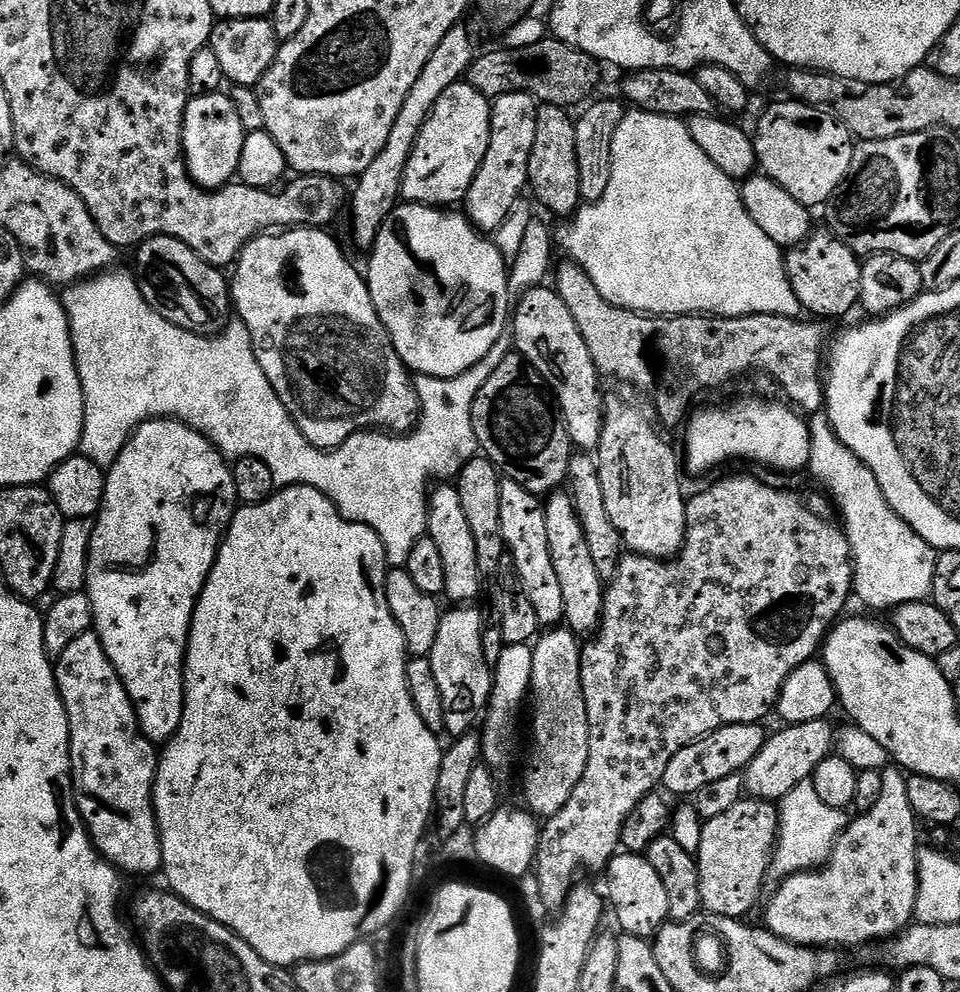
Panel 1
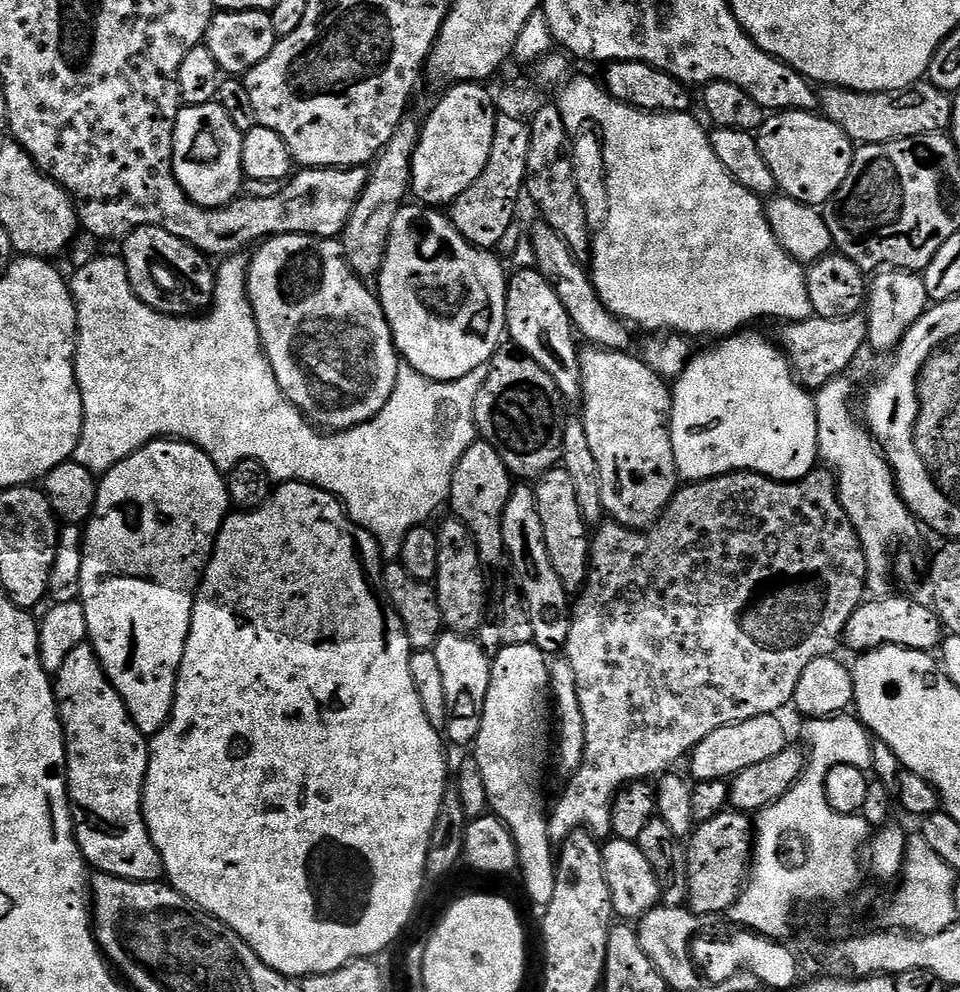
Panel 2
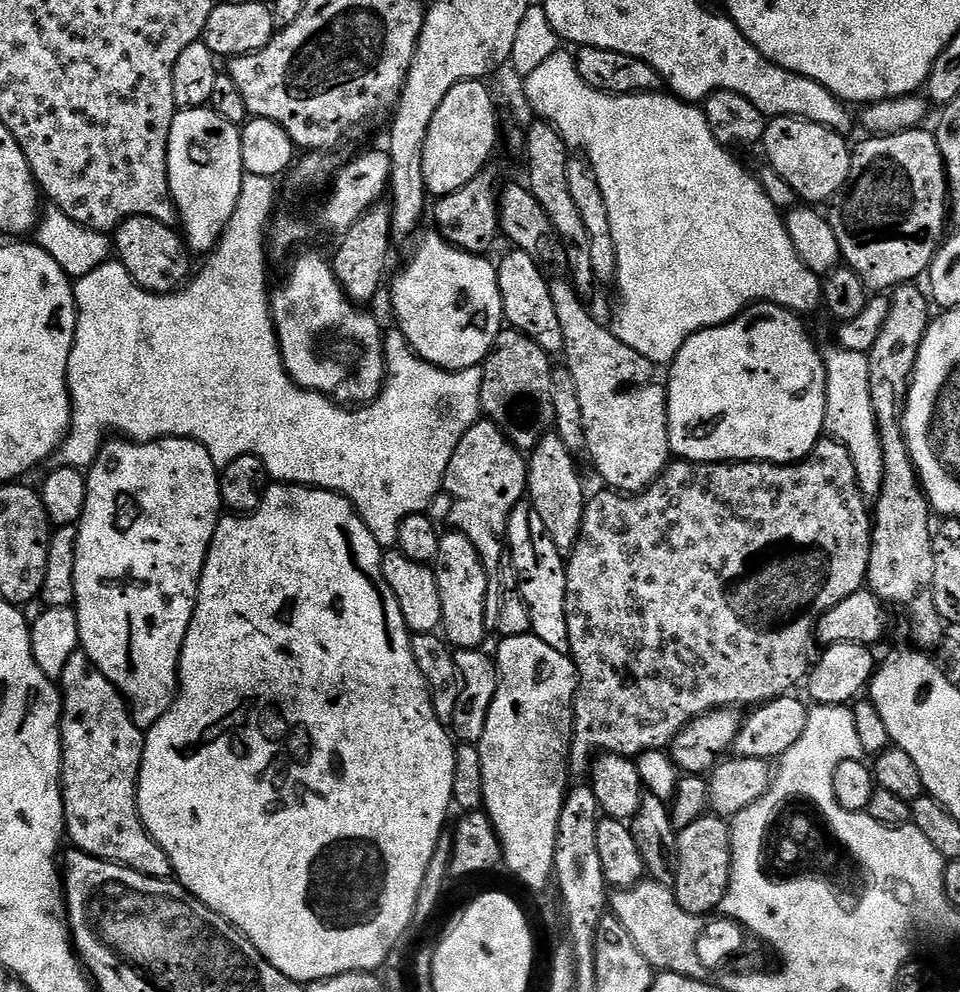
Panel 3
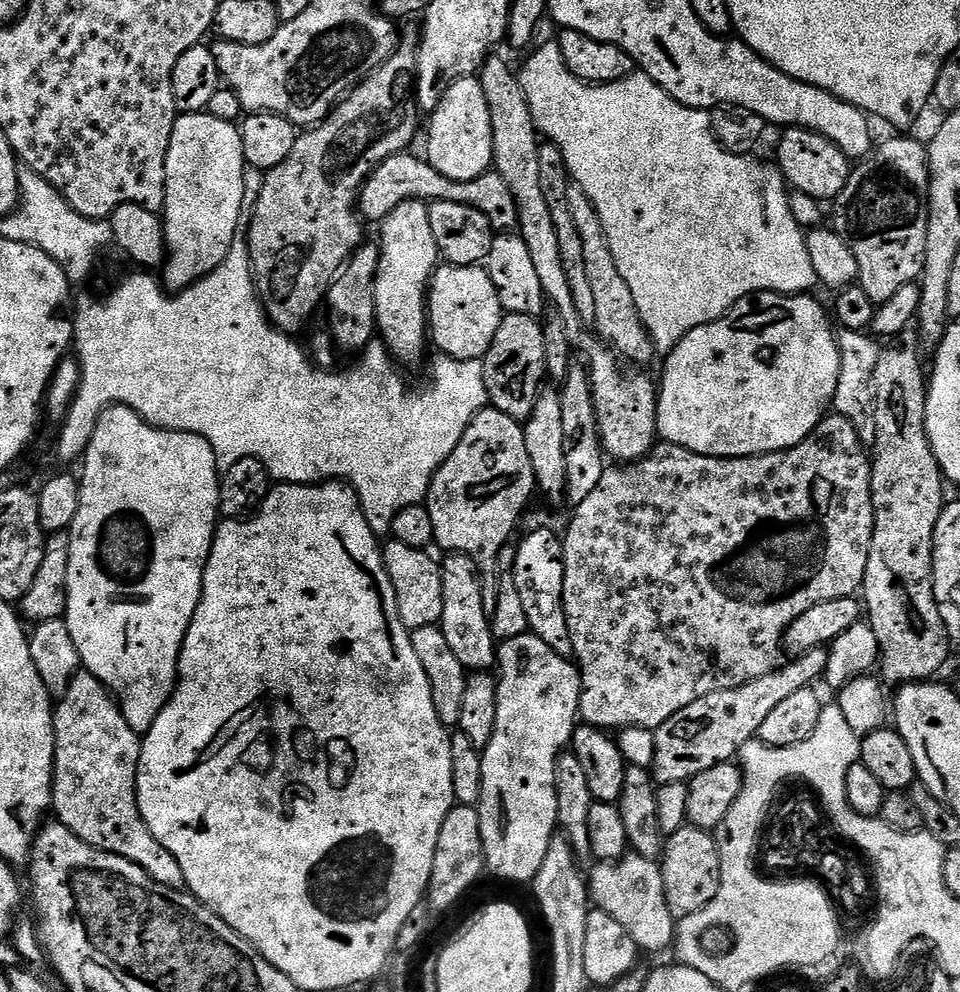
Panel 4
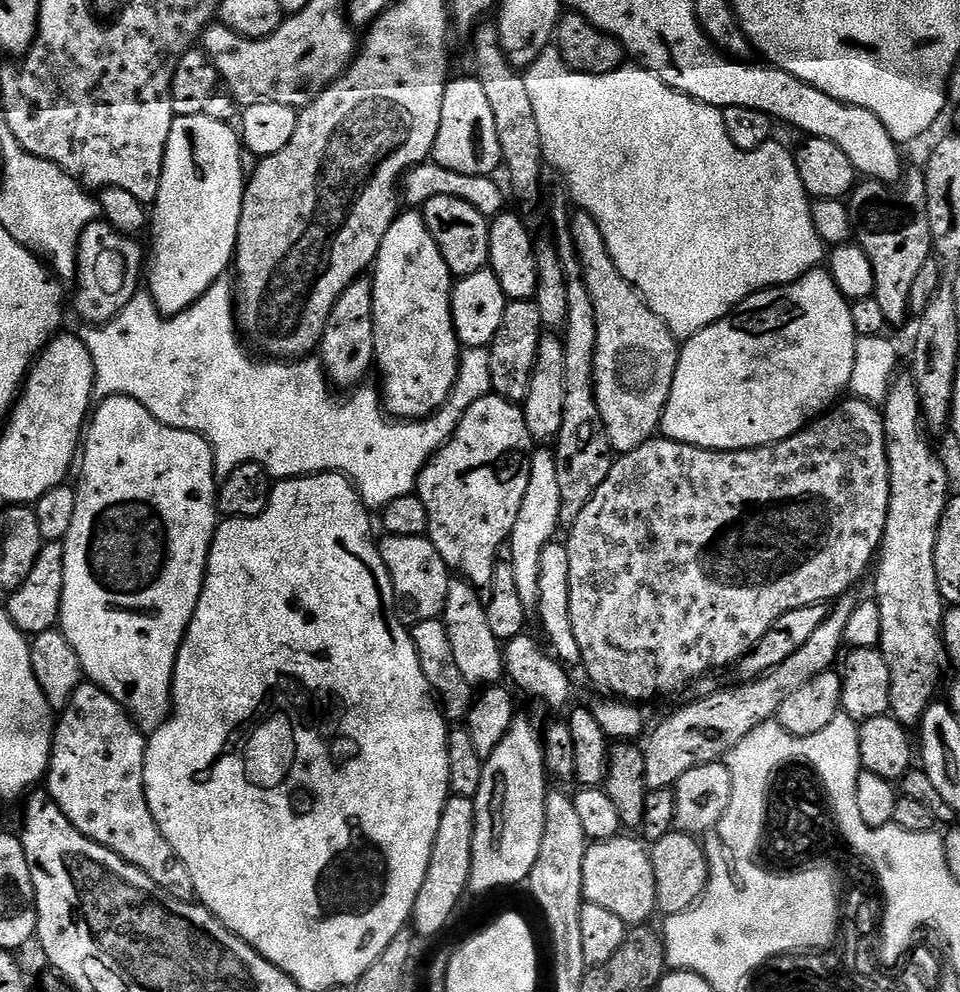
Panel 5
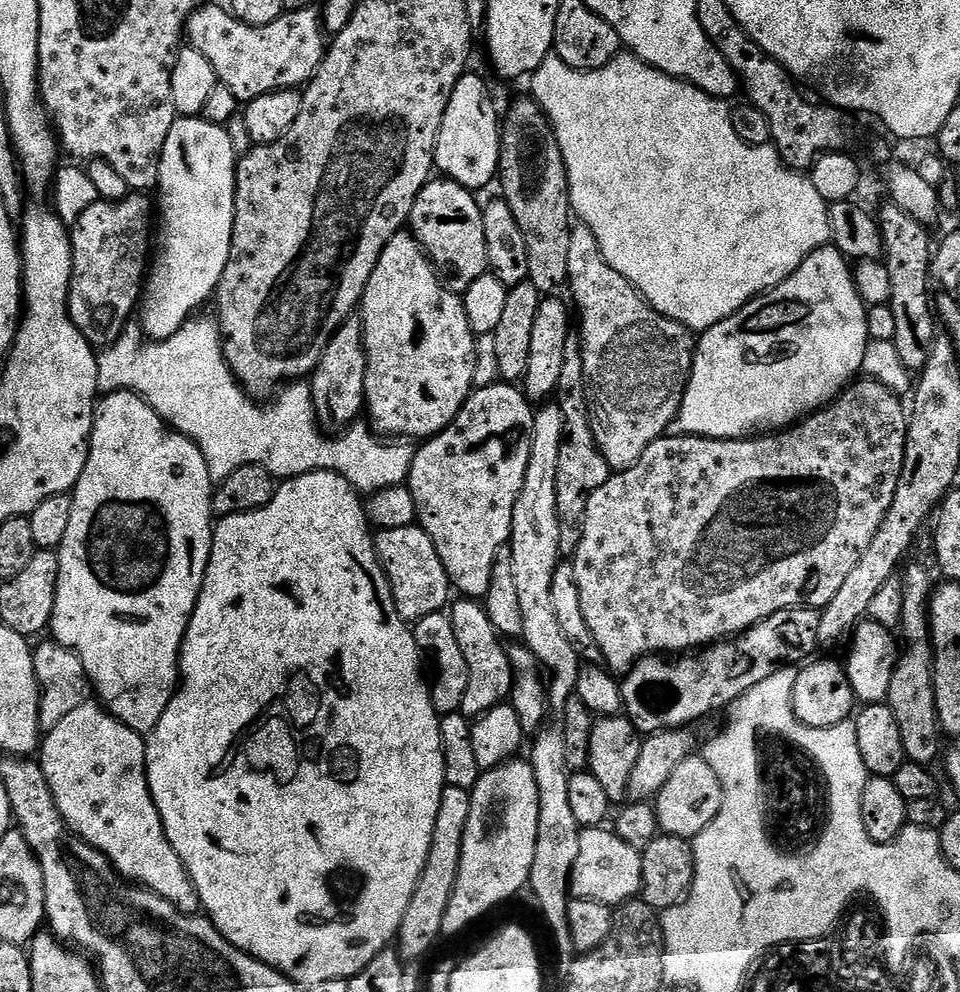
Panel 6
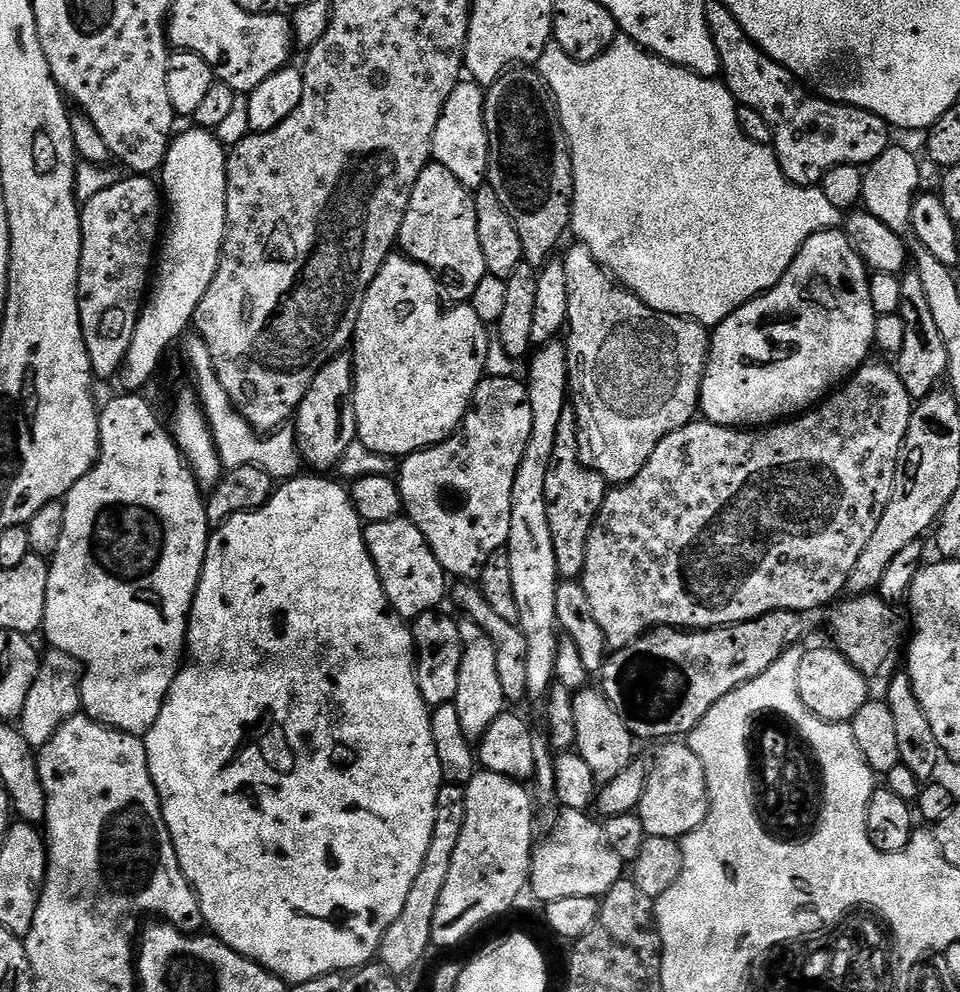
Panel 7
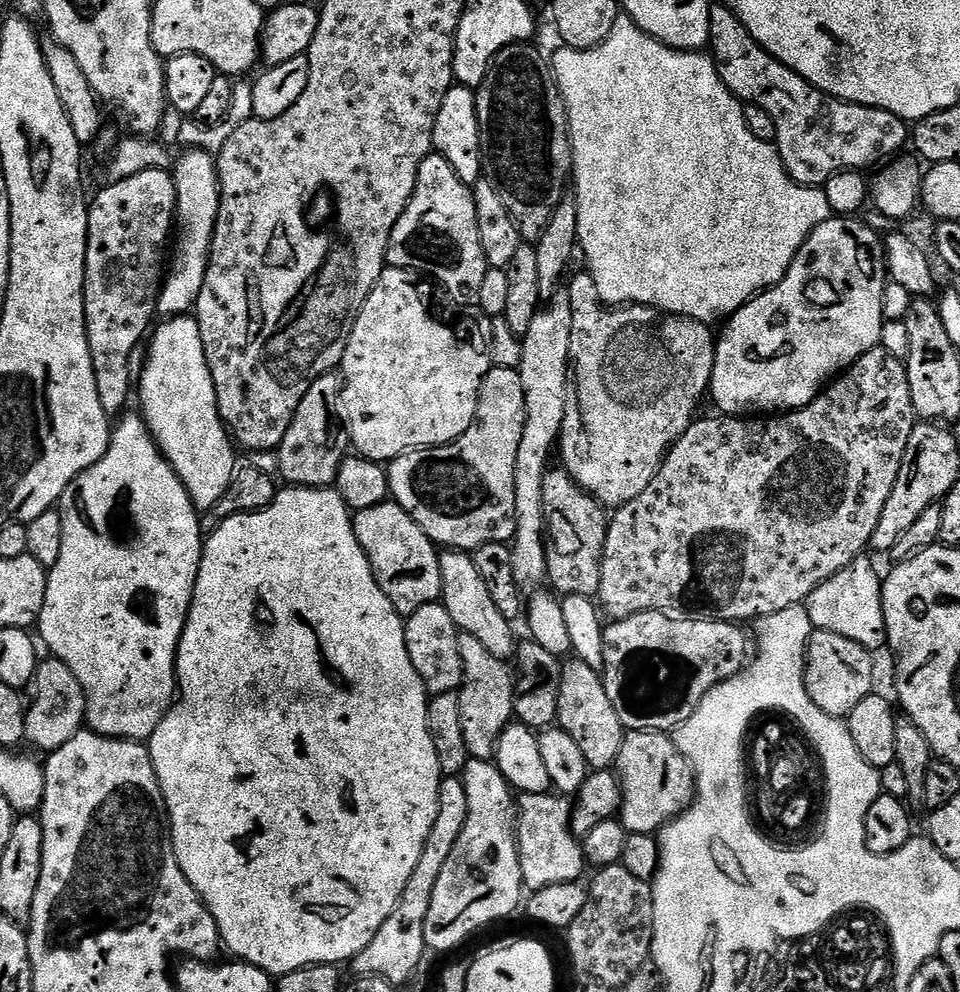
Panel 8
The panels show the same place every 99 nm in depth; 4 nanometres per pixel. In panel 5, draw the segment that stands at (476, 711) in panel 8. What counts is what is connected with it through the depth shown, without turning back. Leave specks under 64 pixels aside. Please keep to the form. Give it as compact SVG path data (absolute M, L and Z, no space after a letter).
M456 578L448 585L446 594L446 606L444 607L443 622L446 626L446 634L450 634L450 646L454 650L454 658L458 661L458 670L462 670L462 678L468 683L469 689L483 690L489 686L496 686L505 679L506 669L504 667L504 648L502 641L494 638L490 630L490 621L486 618L488 613L485 601L480 600L481 593L463 578Z

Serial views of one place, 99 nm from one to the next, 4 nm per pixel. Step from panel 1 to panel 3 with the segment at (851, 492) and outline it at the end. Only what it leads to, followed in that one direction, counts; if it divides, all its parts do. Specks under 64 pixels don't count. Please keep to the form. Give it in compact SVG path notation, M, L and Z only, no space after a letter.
M833 346L823 353L826 370L826 418L824 431L837 440L850 454L854 462L854 474L858 478L860 493L866 498L880 495L884 481L882 466L882 442L878 434L878 422L870 398L870 366L863 352Z

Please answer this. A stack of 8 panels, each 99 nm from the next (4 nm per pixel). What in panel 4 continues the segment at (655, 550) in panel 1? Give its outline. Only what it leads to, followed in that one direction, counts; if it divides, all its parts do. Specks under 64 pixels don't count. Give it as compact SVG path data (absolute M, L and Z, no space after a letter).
M500 54L489 56L488 61L480 67L478 79L482 86L482 94L486 94L486 106L490 106L490 130L494 138L492 147L492 168L498 174L502 174L506 186L510 186L510 194L514 194L516 214L518 217L518 234L530 246L530 254L534 258L534 267L538 270L538 279L542 282L547 303L552 304L555 315L560 316L566 326L566 334L570 338L573 349L584 355L583 363L588 369L588 377L592 383L594 394L594 410L600 427L600 441L604 444L605 453L612 456L616 462L635 462L642 459L652 451L658 440L656 430L656 398L657 385L648 376L639 376L636 372L627 372L623 368L621 357L613 349L609 348L599 335L587 332L586 322L574 310L574 297L570 294L570 281L566 278L566 269L562 267L562 249L558 247L558 230L554 230L554 218L550 218L550 205L542 194L542 177L540 175L540 162L538 162L538 150L542 143L542 137L534 122L534 114L530 114L530 102L520 85L520 77L517 69L511 68Z

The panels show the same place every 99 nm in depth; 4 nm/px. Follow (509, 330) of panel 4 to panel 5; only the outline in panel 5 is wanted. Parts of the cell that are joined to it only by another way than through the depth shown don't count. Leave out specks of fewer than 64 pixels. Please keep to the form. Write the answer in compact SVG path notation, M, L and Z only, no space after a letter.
M535 299L505 303L502 326L498 326L498 334L494 334L491 344L487 347L490 354L492 390L495 395L511 400L513 404L523 405L532 371L536 365L540 337L544 331L542 314L538 310Z

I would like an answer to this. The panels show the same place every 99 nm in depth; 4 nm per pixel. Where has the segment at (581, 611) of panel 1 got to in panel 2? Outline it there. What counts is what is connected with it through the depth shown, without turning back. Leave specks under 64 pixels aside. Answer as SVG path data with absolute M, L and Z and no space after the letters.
M563 466L551 468L535 481L534 491L538 502L538 518L542 518L542 534L546 538L546 554L550 554L550 562L554 565L554 571L562 581L562 586L569 594L579 593L588 577L588 555L592 549L589 525L582 518L582 510L578 510L578 497L574 494L574 481L570 474L566 474Z

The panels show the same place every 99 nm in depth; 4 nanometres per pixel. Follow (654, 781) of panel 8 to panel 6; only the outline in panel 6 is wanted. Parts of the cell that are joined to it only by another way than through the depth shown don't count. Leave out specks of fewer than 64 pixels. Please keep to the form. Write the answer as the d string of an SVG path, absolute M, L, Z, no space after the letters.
M700 754L688 756L680 763L678 770L670 774L670 782L662 786L654 801L661 833L691 841L702 830L706 830L710 822L714 822L722 810L723 797L722 782L718 774L714 774L710 762L706 762Z

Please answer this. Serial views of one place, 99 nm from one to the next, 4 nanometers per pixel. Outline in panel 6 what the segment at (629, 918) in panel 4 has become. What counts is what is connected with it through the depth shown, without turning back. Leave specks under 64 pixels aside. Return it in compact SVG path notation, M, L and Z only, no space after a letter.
M597 826L581 831L570 892L578 900L593 900L609 906L619 906L641 895L641 853L626 846L626 842L622 842L622 838L618 838L615 831L608 829L607 832L606 829L607 827Z

